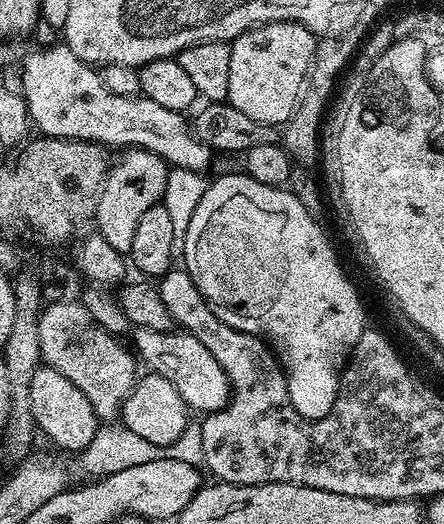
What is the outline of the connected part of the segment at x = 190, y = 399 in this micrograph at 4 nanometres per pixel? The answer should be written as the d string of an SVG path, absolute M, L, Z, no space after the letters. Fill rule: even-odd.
M136 329L135 352L139 360L149 366L151 372L158 374L174 386L174 391L182 395L189 410L200 412L200 415L207 415L224 409L228 400L232 398L232 385L228 382L226 371L218 367L218 361L194 335L183 331L152 331L150 329ZM144 360L144 361L143 361Z

